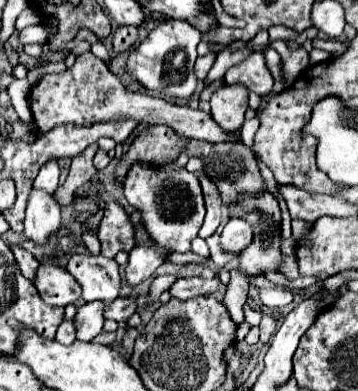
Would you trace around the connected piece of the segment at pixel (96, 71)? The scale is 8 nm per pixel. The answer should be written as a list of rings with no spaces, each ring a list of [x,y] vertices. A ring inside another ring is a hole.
[[[85,52],[77,58],[77,62],[59,74],[47,74],[41,82],[31,90],[31,108],[33,118],[39,130],[51,130],[55,124],[75,122],[79,126],[91,126],[95,122],[109,120],[125,120],[133,118],[139,122],[163,124],[179,132],[185,138],[197,138],[205,142],[237,142],[239,136],[223,132],[215,124],[209,112],[193,110],[189,106],[175,106],[159,96],[149,96],[147,92],[129,92],[121,84],[121,80],[109,72],[109,68],[91,52]]]

